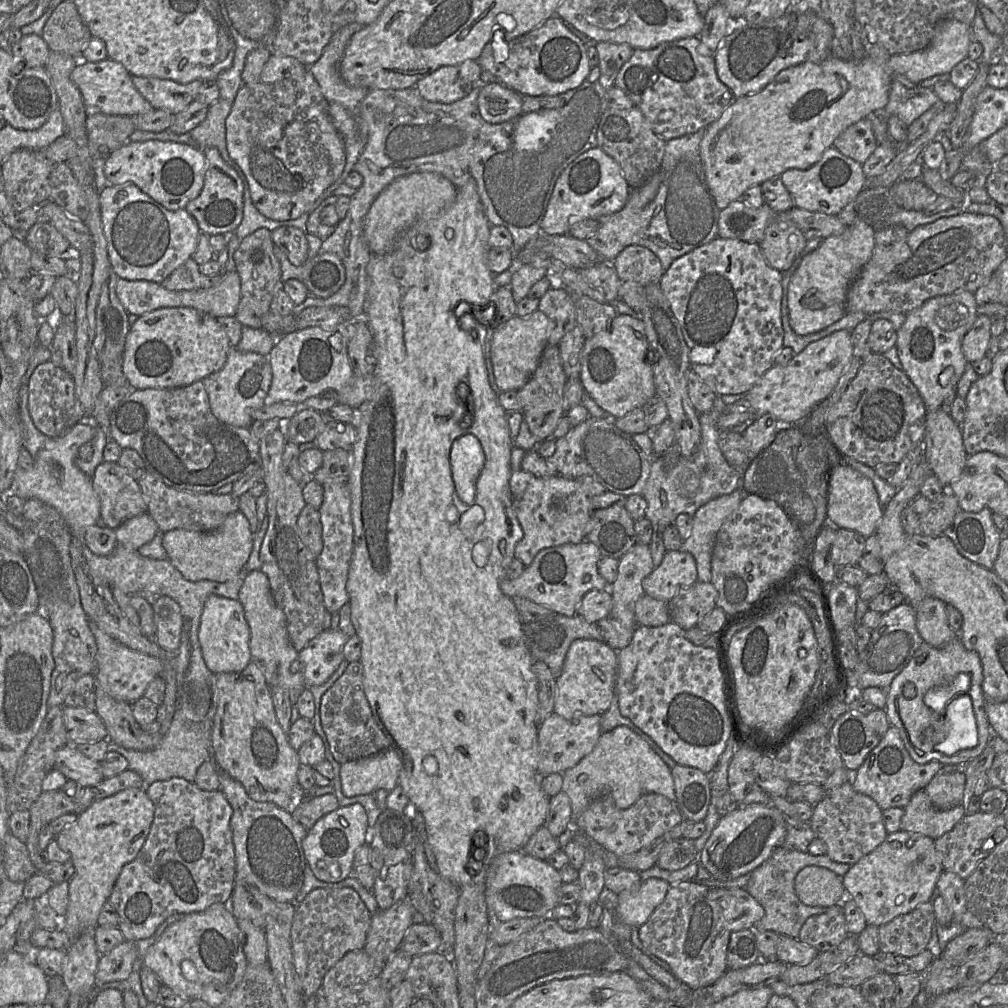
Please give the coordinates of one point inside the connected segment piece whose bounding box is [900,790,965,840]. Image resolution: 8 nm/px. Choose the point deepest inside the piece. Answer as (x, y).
(920, 816)

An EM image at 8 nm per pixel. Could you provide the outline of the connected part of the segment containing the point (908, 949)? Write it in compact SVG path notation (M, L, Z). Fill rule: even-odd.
M932 901L879 927L881 952L912 957L927 949L936 923Z

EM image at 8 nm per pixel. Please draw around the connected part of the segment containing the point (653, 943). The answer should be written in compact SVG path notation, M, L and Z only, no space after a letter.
M690 881L670 884L663 902L639 928L639 939L654 956L665 961L675 978L691 989L709 987L727 970L727 949L732 932L749 929L765 915L763 906L745 889L713 888Z

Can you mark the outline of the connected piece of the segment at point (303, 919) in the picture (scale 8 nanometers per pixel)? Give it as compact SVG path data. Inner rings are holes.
M348 887L316 888L296 906L291 927L295 984L304 997L322 989L325 974L348 952L364 948L371 914L359 895Z

